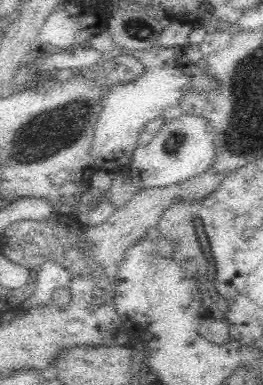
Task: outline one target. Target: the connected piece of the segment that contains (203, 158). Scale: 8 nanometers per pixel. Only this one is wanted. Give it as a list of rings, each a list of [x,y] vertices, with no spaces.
[[[176,109],[172,114],[178,114],[178,112],[180,112],[180,118],[172,116],[172,118],[166,120],[160,130],[158,130],[158,134],[153,135],[149,144],[135,148],[133,154],[127,160],[128,169],[126,169],[126,175],[138,178],[142,188],[146,190],[181,183],[190,177],[201,175],[213,164],[216,150],[213,131],[212,128],[210,128],[208,120],[204,117],[191,116],[187,114],[184,109]]]

